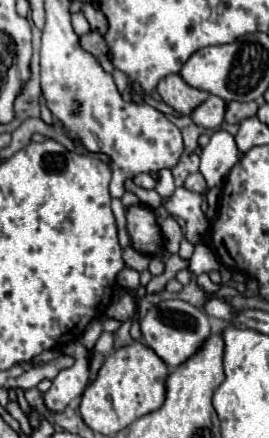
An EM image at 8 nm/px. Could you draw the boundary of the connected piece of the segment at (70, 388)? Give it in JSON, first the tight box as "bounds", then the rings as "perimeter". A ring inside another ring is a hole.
{"bounds":[43,341,89,413],"perimeter":[[[73,341],[73,343],[67,343],[63,347],[63,353],[71,353],[75,359],[75,365],[69,367],[69,369],[63,369],[55,379],[53,379],[53,385],[51,389],[43,395],[45,397],[45,405],[47,409],[59,413],[63,411],[69,403],[73,403],[75,399],[81,397],[83,389],[87,387],[89,383],[89,361],[87,361],[87,349],[79,343],[79,341]]]}

